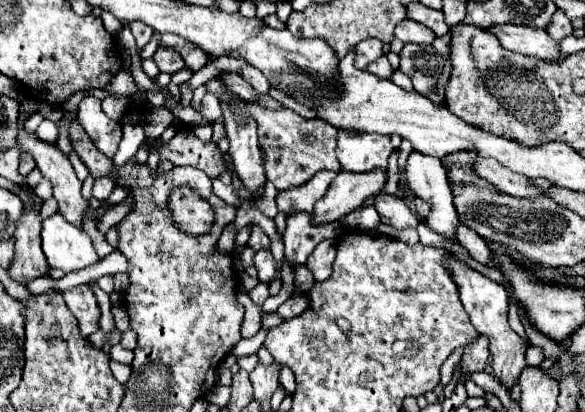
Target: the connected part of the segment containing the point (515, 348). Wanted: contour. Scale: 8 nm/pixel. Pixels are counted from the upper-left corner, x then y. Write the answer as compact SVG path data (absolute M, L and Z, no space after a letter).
M449 249L447 251L447 269L451 269L453 273L453 279L459 287L459 299L473 323L473 327L489 337L489 343L491 343L491 355L493 355L493 375L497 377L497 381L507 389L511 391L517 383L519 383L519 375L521 371L527 367L525 363L525 351L529 347L529 343L525 339L521 339L511 327L509 327L509 321L507 321L507 305L509 305L509 295L507 291L497 285L495 281L487 279L485 275L481 275L479 271L475 271L471 265L467 265L467 261L459 259L455 253L451 253Z

